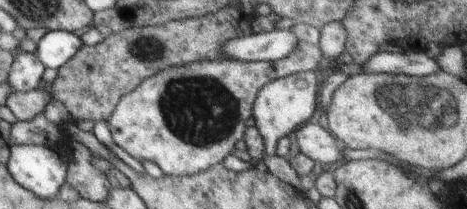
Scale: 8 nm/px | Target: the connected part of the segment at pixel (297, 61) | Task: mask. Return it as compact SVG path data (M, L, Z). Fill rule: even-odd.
M297 23L291 27L296 38L300 38L298 50L293 50L287 57L272 62L266 61L192 61L186 66L166 67L156 76L150 77L132 93L125 94L120 104L110 115L109 130L114 141L136 160L150 160L157 164L165 175L187 177L223 162L232 152L234 144L242 138L244 122L253 112L252 102L257 100L256 94L269 82L305 72L316 72L318 62L322 60L319 43L321 31L316 27Z

